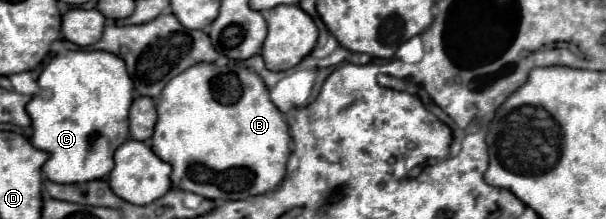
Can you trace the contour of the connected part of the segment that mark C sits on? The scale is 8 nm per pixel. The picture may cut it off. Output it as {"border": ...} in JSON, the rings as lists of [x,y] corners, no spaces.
{"border":[[[76,49],[52,57],[40,73],[38,85],[42,89],[50,89],[52,99],[42,101],[40,97],[34,97],[26,105],[26,111],[34,129],[30,139],[32,145],[50,153],[50,159],[42,167],[44,177],[54,183],[82,183],[108,175],[114,169],[114,149],[128,139],[128,109],[134,99],[134,83],[126,73],[126,63],[120,57],[114,57],[114,53]]]}

